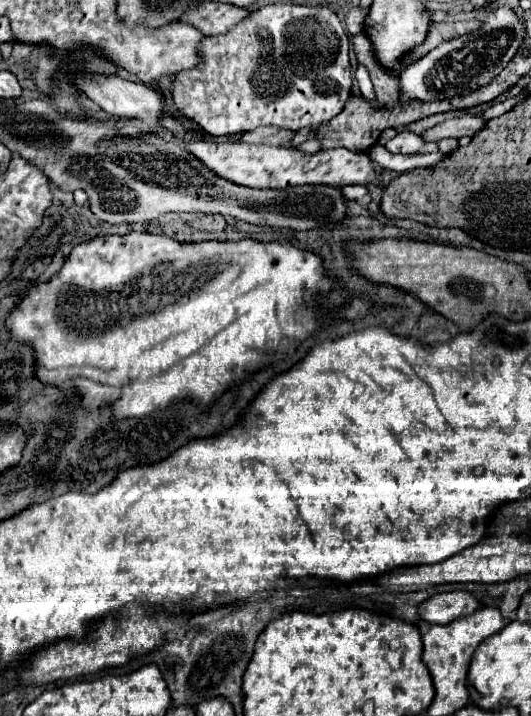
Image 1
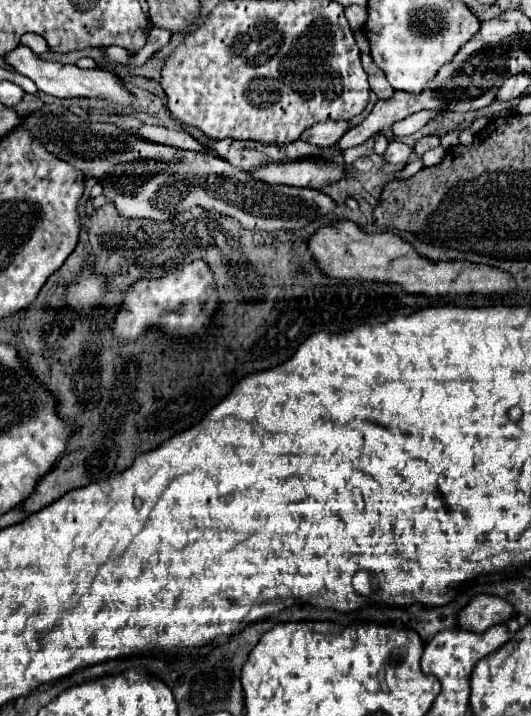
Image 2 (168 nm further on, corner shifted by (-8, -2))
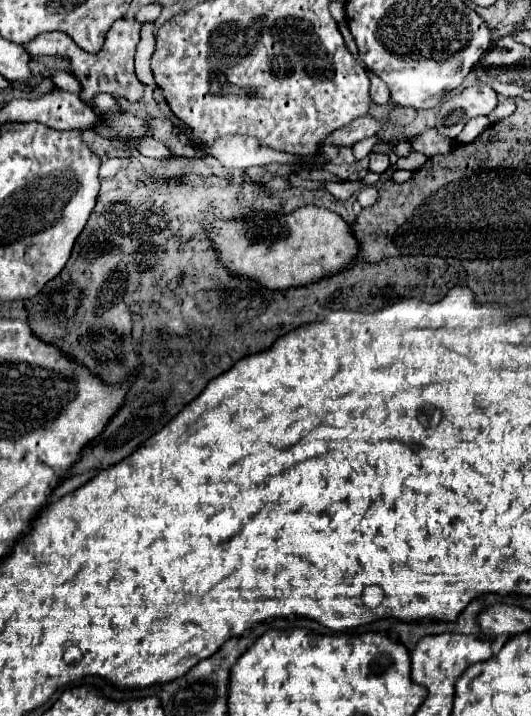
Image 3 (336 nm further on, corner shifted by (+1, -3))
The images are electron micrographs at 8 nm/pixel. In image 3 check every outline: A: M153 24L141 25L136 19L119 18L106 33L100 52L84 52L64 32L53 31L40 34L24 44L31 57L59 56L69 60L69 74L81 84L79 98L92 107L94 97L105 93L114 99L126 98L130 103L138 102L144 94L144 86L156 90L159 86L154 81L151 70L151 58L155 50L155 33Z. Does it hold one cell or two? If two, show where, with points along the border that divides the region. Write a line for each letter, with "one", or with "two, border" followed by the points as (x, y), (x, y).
A: two, border (141, 25), (140, 38), (135, 46), (133, 60), (135, 76), (142, 85)

